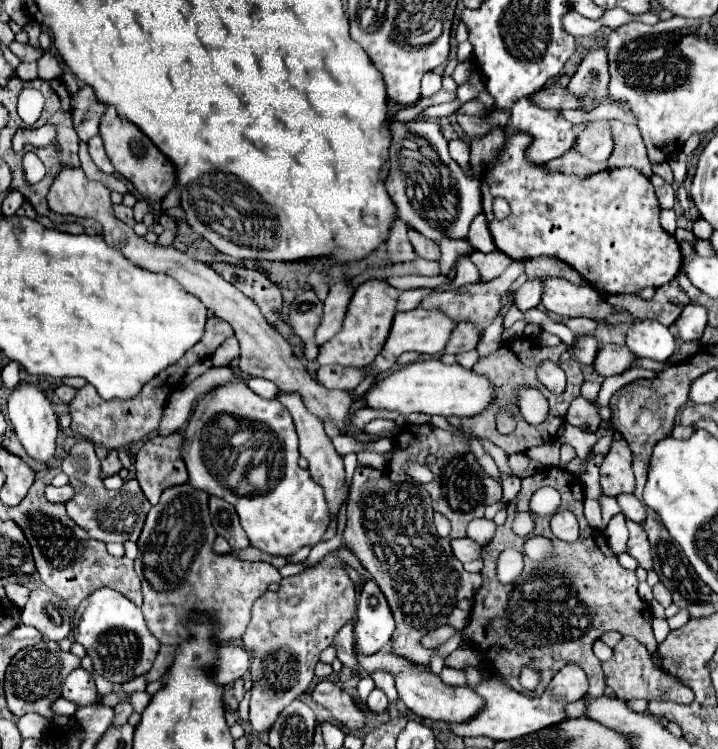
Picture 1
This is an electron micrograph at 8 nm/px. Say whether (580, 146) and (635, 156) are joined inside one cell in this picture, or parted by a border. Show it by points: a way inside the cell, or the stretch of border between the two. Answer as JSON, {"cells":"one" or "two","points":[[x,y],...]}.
{"cells":"two","points":[[606,162],[608,160],[608,157],[611,155],[612,149],[614,148],[612,134],[610,131],[608,121]]}

